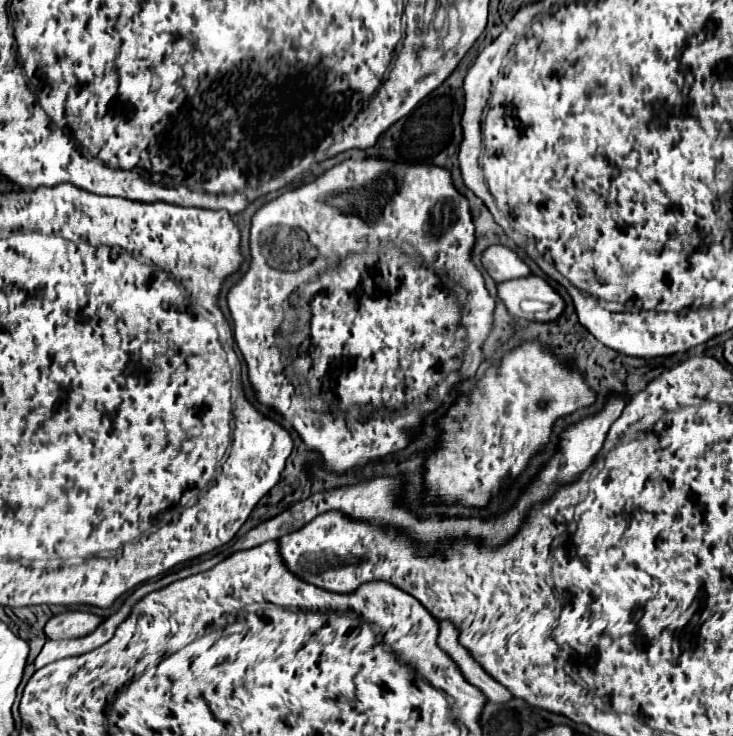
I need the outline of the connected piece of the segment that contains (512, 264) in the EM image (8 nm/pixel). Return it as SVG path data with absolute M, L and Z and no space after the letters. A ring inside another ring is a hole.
M504 245L486 247L486 251L482 253L482 265L496 283L530 275L528 265L522 259L518 259L518 255L512 249Z

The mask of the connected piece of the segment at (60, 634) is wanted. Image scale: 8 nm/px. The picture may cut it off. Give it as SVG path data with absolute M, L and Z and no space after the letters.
M66 611L54 615L46 627L44 633L48 639L78 639L90 635L96 625L102 619L92 615L92 613L82 613L82 611Z

